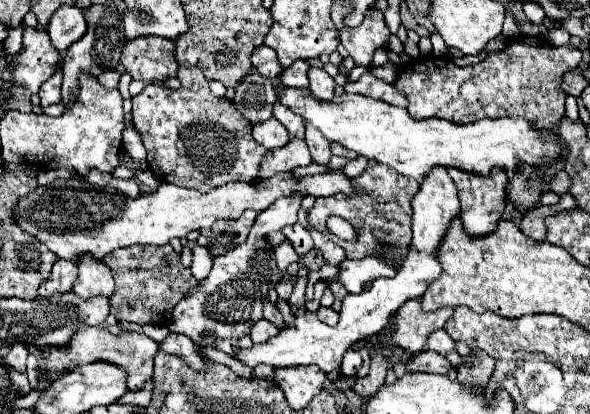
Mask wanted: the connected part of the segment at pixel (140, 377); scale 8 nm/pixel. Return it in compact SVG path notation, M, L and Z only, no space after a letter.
M78 326L76 334L68 342L66 348L46 348L44 356L48 358L48 366L42 370L38 368L40 376L46 378L58 378L58 372L68 368L70 364L88 364L96 360L106 360L114 362L128 372L128 390L142 390L144 382L152 380L154 374L154 356L160 350L160 344L148 338L146 334L138 332L122 332L122 334L112 334L106 328L88 328L88 326Z

